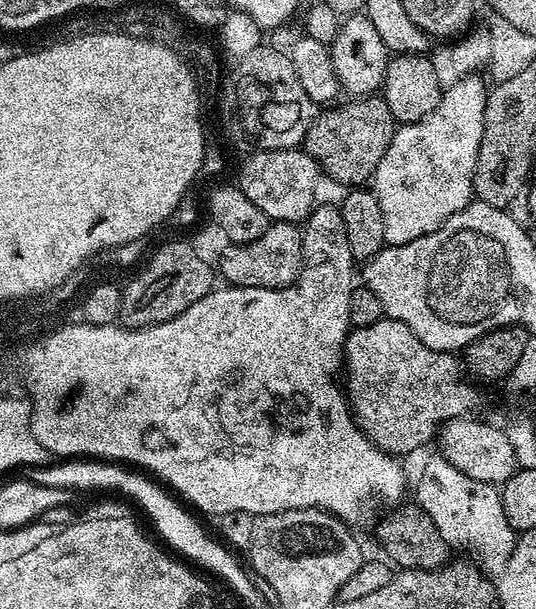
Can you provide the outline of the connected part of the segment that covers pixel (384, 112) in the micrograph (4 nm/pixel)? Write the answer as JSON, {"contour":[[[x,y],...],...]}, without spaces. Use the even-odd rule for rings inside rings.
{"contour":[[[380,94],[349,102],[351,104],[340,108],[327,107],[315,115],[304,141],[304,150],[336,183],[362,186],[373,177],[376,166],[380,166],[380,158],[384,158],[384,150],[388,150],[388,142],[394,137],[396,122],[392,110],[388,110],[388,102]]]}

